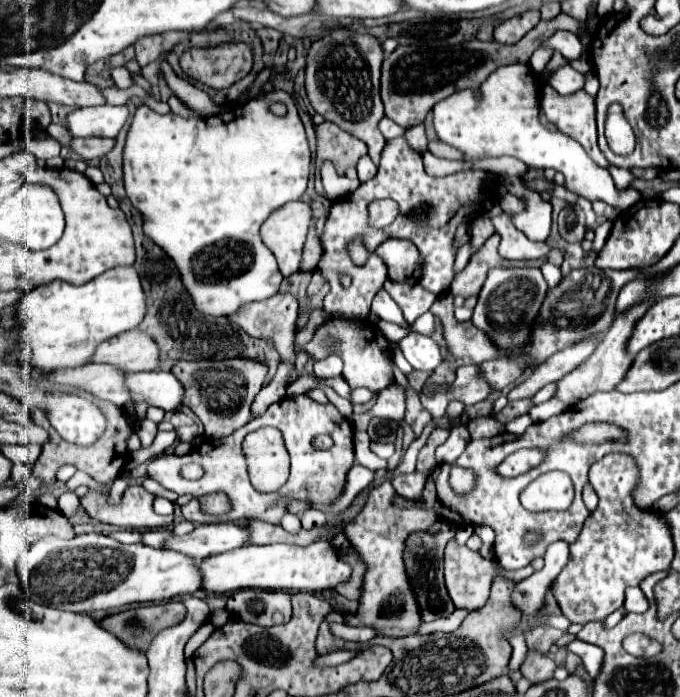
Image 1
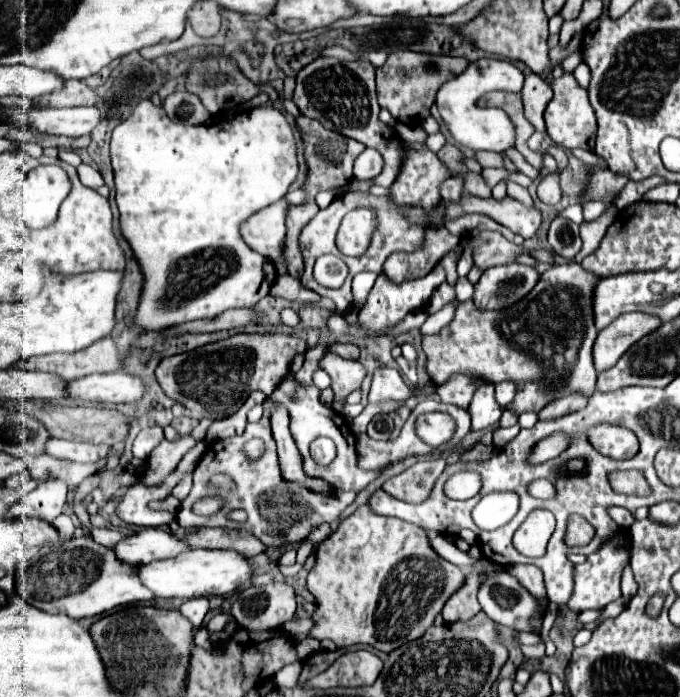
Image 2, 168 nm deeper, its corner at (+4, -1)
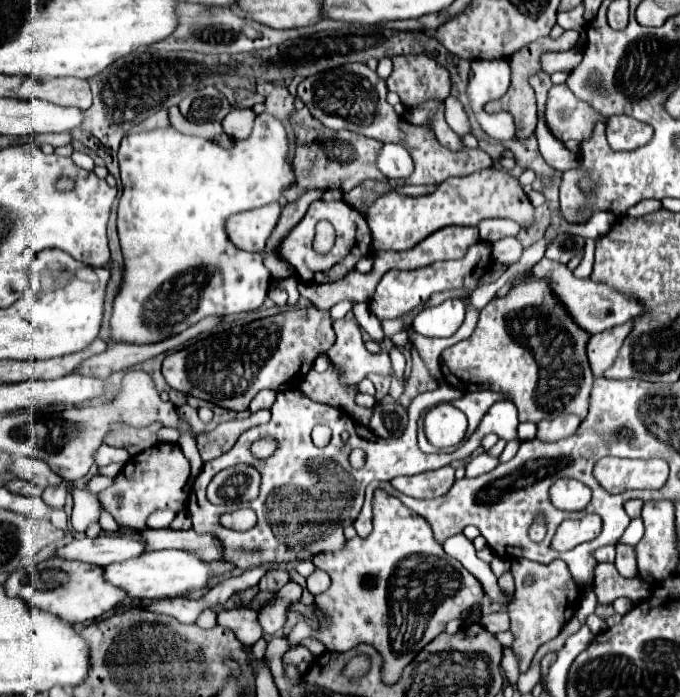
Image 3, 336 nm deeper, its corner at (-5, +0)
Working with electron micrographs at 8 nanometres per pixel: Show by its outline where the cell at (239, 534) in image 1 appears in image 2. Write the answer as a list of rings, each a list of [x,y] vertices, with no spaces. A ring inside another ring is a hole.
[[[160,528],[140,530],[138,534],[120,540],[112,548],[114,556],[120,562],[128,562],[128,564],[146,564],[154,560],[164,560],[184,550],[188,550],[188,546],[176,534],[164,532]]]

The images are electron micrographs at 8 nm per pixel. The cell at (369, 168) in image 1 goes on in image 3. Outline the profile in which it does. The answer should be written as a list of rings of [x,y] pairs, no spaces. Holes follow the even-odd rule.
[[[387,143],[377,153],[377,169],[385,177],[407,177],[413,171],[413,161],[401,145]]]

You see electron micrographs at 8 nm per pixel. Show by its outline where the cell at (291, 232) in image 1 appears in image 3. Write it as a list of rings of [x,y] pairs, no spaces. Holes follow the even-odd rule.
[[[271,203],[253,211],[243,211],[227,221],[229,239],[247,251],[263,251],[265,243],[281,217],[281,205]]]

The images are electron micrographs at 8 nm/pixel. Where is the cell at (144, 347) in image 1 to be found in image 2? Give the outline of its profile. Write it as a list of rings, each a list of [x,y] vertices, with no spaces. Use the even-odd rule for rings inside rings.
[[[102,338],[88,346],[86,350],[74,354],[48,354],[34,356],[22,362],[16,362],[14,368],[24,368],[30,372],[46,372],[64,380],[76,380],[88,374],[116,372],[120,366],[118,350],[110,338]]]

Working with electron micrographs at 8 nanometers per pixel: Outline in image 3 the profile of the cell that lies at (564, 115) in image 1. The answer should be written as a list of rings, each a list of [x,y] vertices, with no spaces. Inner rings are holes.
[[[555,85],[547,97],[545,121],[557,139],[585,141],[593,133],[597,111],[593,111],[593,107],[589,107],[585,101],[577,99],[567,85]]]

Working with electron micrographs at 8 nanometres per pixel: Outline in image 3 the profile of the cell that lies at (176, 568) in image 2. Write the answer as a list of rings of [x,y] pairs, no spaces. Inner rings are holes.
[[[147,551],[141,557],[105,567],[105,579],[125,589],[127,597],[135,599],[183,597],[187,593],[205,589],[211,577],[213,577],[211,565],[201,557],[197,557],[197,553],[185,553],[185,551]]]

